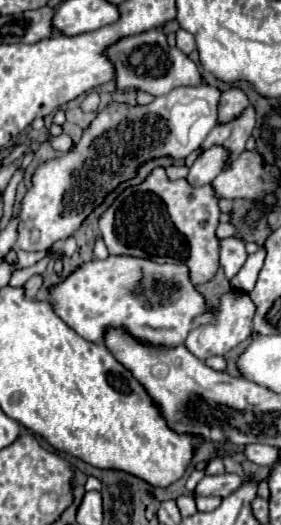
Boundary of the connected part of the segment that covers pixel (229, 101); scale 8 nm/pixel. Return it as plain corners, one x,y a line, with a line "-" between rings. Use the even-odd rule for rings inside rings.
232,86
226,92
222,92
220,98
220,108
218,108
218,122
228,122
236,116
240,116
240,112
248,106
248,96
242,88

